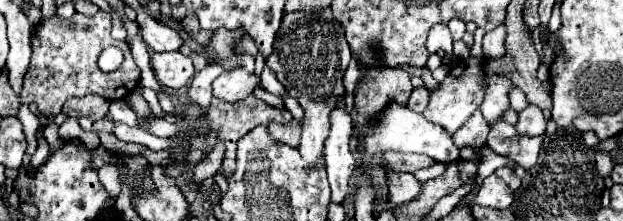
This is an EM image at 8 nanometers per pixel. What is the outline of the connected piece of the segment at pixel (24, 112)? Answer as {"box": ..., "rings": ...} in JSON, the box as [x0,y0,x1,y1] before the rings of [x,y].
{"box":[18,106,42,156],"rings":[[[20,106],[20,110],[18,110],[18,120],[20,120],[22,126],[24,126],[24,136],[26,136],[26,144],[28,144],[26,154],[32,156],[32,154],[36,152],[36,148],[38,148],[38,130],[40,130],[42,124],[40,124],[38,116],[28,110],[28,106]]]}

